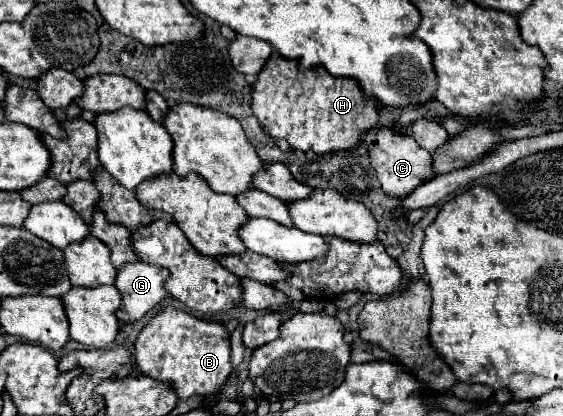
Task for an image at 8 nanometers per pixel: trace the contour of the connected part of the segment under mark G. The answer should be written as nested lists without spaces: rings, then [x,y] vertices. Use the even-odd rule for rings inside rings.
[[[125,264],[117,270],[115,288],[121,292],[121,306],[117,310],[119,322],[141,320],[165,296],[165,280],[169,272],[155,264]]]

